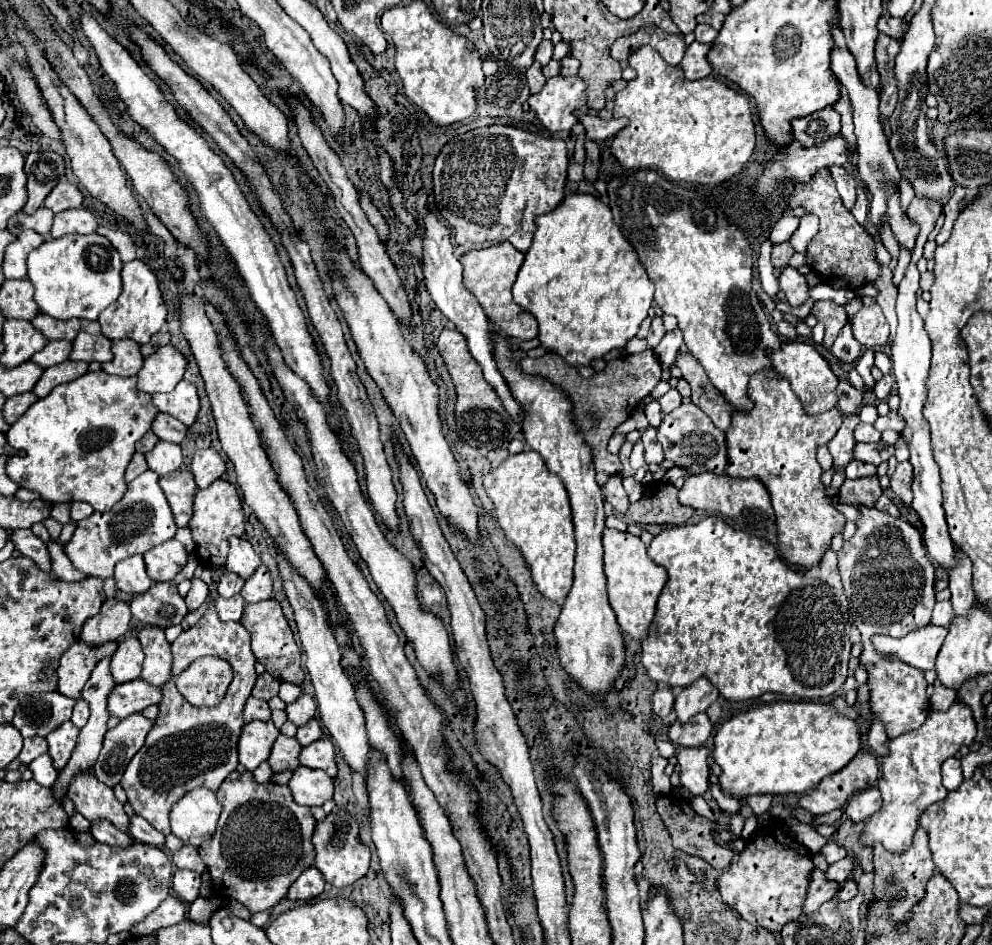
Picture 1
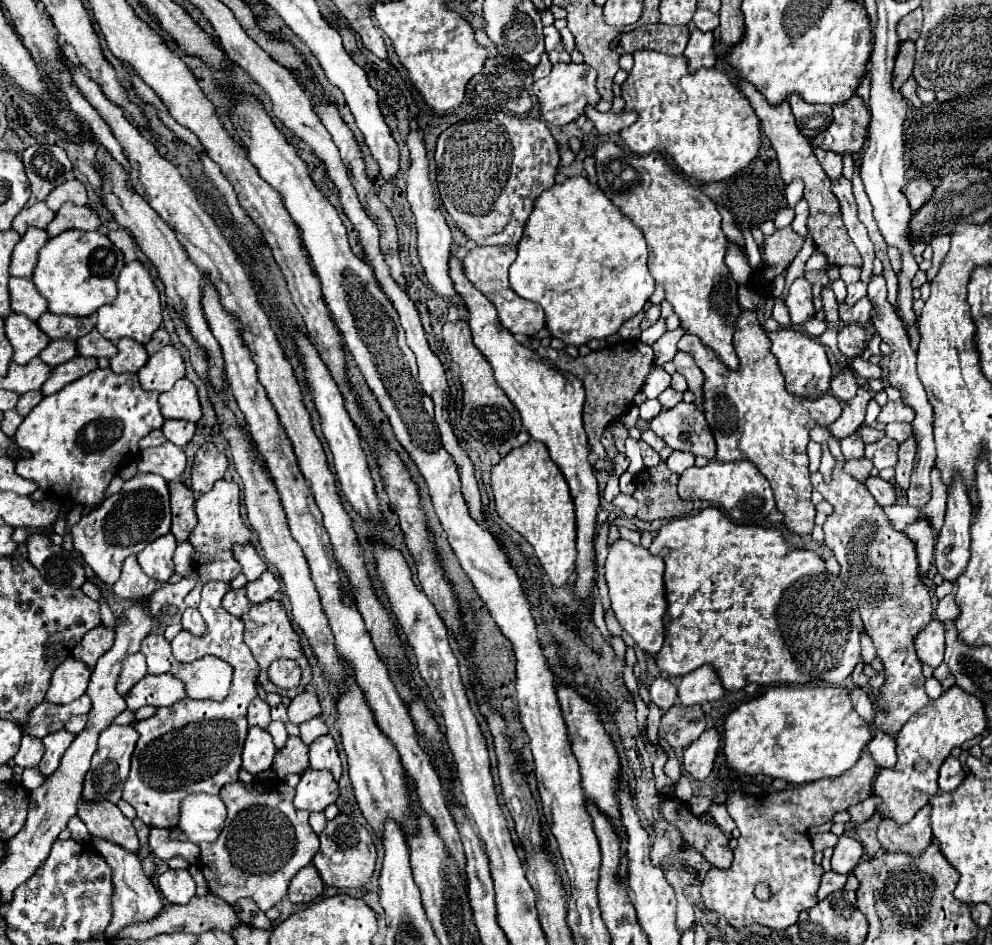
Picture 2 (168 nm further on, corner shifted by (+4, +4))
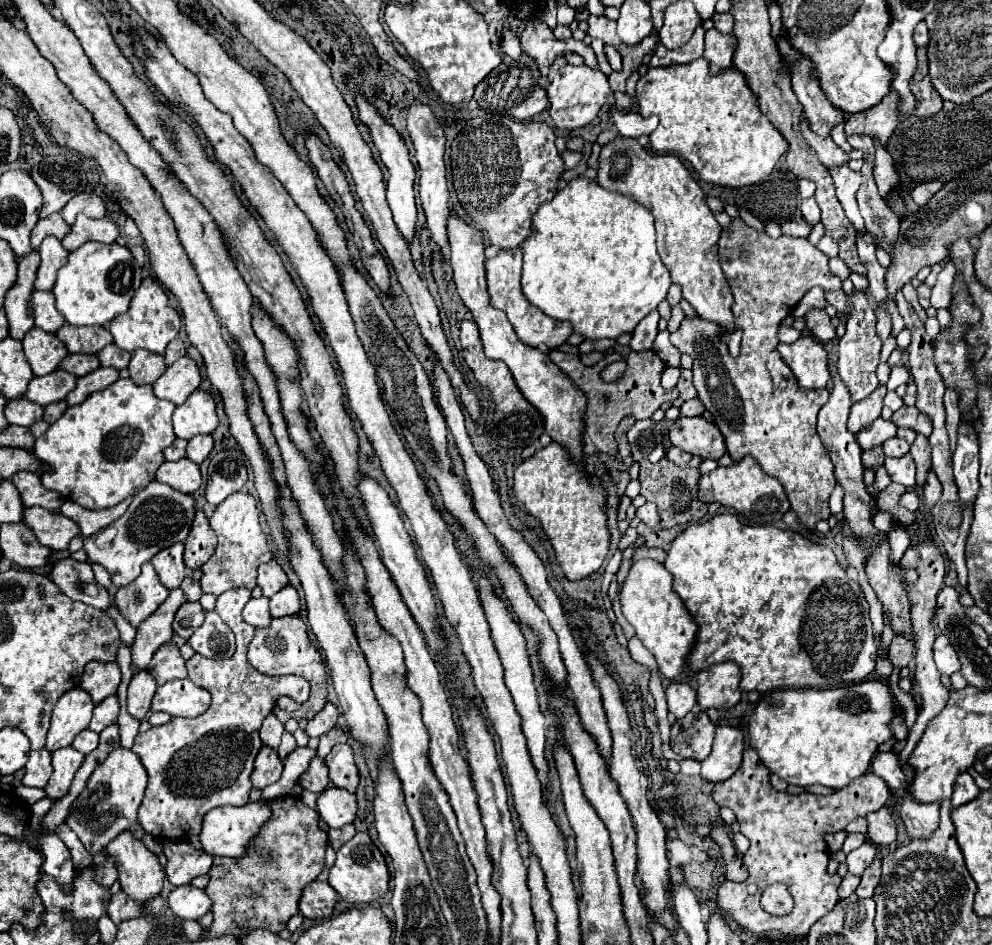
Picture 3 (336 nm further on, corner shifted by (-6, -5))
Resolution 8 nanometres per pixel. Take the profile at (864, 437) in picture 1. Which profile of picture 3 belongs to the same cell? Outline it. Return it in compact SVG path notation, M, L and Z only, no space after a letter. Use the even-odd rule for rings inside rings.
M890 438L890 440L886 440L886 442L882 444L882 448L884 448L884 454L886 454L886 456L900 458L900 456L908 454L910 444L904 442L904 440L900 440L900 438Z

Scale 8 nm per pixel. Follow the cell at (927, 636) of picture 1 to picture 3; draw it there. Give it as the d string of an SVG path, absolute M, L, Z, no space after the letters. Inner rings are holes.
M940 634L934 642L934 660L936 660L936 666L938 666L940 674L950 676L950 674L960 670L958 654L956 654L956 650L952 648L950 640L944 634Z

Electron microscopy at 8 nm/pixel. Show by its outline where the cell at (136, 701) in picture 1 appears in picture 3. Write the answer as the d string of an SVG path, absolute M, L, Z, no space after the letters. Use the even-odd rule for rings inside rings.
M172 680L160 686L152 700L152 712L166 712L170 716L196 718L210 706L208 690L186 680Z

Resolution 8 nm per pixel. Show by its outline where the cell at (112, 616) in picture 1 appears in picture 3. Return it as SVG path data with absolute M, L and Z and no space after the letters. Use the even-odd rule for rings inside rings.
M90 662L84 668L80 688L86 690L94 704L100 704L104 698L116 694L116 688L120 684L120 668L116 662Z

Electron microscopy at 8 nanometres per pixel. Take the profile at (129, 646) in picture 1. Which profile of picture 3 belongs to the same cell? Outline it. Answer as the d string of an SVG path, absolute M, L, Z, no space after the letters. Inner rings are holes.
M148 670L136 674L128 686L128 714L136 720L144 720L150 714L150 702L156 692L156 680Z

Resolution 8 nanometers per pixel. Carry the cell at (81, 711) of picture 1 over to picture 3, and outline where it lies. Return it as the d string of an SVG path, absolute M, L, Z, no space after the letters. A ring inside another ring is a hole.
M82 730L82 732L74 738L72 746L74 746L78 752L82 752L82 754L90 754L90 752L96 750L96 746L98 746L98 734L92 732L92 730Z

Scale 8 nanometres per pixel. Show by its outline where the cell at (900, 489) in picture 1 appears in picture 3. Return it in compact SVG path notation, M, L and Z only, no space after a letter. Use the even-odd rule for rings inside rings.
M918 436L910 448L910 454L916 462L916 480L918 480L918 486L924 486L926 484L926 478L928 478L928 470L930 470L930 446L928 446L928 438L926 436Z

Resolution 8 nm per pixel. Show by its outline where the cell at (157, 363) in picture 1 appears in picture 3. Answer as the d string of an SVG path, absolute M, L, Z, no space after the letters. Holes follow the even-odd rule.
M182 356L166 368L160 380L154 382L154 394L162 400L170 400L176 406L184 404L186 398L200 386L200 368L190 356Z

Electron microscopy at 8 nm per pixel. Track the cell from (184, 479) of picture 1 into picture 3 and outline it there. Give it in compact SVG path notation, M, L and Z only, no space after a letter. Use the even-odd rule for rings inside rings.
M198 510L192 530L186 538L186 550L184 550L184 562L190 570L198 570L208 562L210 554L216 550L216 534L208 524L208 518Z

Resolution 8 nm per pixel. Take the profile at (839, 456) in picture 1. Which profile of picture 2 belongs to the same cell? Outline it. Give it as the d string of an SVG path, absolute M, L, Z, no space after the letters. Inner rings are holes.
M858 389L856 397L852 401L844 403L842 415L838 421L830 425L830 433L838 437L838 441L850 437L862 423L864 423L864 413L866 413L866 403L872 399L872 395L866 389Z

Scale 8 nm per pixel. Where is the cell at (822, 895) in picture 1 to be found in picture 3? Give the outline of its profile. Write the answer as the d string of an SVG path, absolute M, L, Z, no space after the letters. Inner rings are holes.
M846 874L846 878L842 880L840 888L838 888L838 894L840 898L848 898L860 884L860 876L854 876L854 874Z

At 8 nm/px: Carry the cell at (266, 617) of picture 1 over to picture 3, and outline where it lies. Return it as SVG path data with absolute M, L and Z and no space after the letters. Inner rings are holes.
M294 614L294 616L284 616L284 618L274 618L272 624L268 628L256 628L256 634L248 646L248 662L262 674L296 674L306 678L312 684L312 692L310 692L310 704L298 704L290 698L280 698L276 702L274 714L276 718L284 724L290 718L294 720L310 720L314 718L320 708L324 708L324 704L328 702L328 690L326 690L326 666L322 660L322 654L318 652L318 648L310 642L308 638L308 628L304 624L304 620Z

